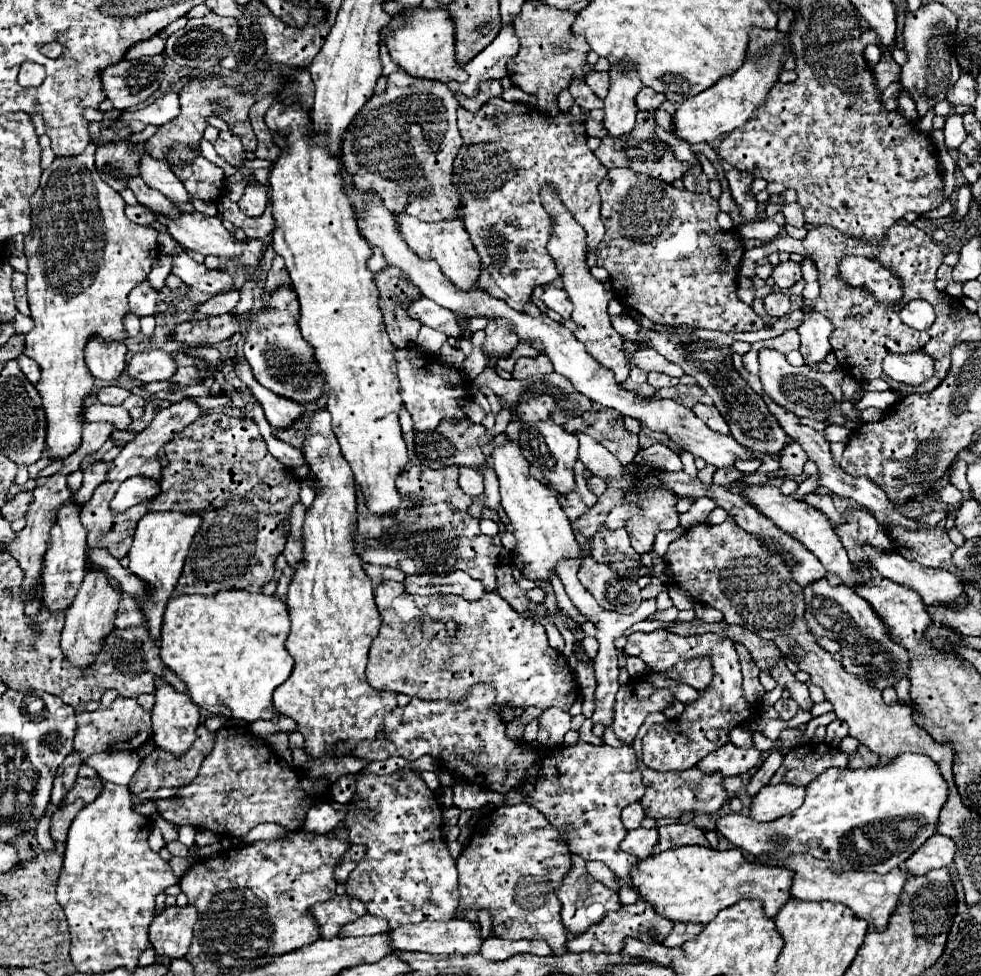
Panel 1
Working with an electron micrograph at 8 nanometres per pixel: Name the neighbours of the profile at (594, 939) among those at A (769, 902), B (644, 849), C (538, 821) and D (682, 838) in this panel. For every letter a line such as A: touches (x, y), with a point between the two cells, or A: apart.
A: touches (656, 910)
B: apart
C: touches (565, 944)
D: apart

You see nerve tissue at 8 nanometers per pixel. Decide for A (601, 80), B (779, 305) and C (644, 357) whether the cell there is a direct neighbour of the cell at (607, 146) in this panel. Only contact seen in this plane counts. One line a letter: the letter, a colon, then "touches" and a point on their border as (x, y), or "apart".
A: apart
B: apart
C: apart

